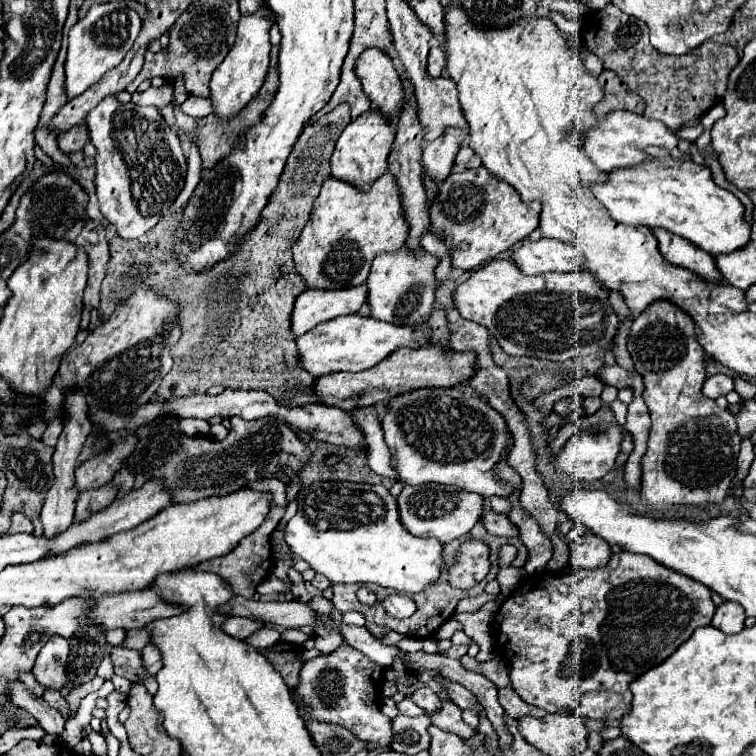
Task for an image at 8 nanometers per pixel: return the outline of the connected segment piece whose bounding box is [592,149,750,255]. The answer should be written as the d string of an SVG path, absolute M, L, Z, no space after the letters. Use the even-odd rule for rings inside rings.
M648 149L640 165L614 169L604 183L594 183L594 197L610 211L612 219L648 229L666 229L688 239L710 255L732 253L750 241L750 225L744 223L740 199L714 183L712 171L692 159L678 159L664 149Z

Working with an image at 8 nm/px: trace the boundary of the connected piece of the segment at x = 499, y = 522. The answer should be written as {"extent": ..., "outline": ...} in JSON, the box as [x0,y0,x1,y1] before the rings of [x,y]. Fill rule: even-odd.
{"extent":[482,509,520,537],"outline":[[[486,509],[486,513],[482,515],[482,523],[490,535],[500,535],[500,537],[518,537],[520,535],[518,527],[512,525],[506,515],[494,513],[492,509],[490,511]]]}

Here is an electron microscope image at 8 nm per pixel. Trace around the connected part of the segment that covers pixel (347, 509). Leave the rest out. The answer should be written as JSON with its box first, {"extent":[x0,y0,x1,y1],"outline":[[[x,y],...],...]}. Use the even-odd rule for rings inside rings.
{"extent":[284,481,444,593],"outline":[[[320,481],[320,483],[312,483],[310,487],[304,487],[298,493],[298,513],[288,521],[284,539],[296,557],[308,561],[308,565],[316,573],[326,575],[332,583],[376,583],[380,587],[390,587],[400,593],[420,593],[422,589],[426,589],[438,581],[440,571],[442,571],[442,563],[444,563],[440,541],[436,541],[434,537],[416,537],[416,535],[408,533],[408,529],[404,529],[404,525],[400,521],[400,511],[396,509],[396,497],[384,485],[366,485],[366,483],[350,483],[350,481]]]}

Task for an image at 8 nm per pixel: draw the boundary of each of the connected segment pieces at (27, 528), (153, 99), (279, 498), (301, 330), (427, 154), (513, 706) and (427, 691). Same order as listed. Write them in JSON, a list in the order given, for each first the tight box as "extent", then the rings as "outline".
[{"extent":[8,513,34,533],"outline":[[[16,513],[16,515],[12,517],[12,527],[10,527],[8,533],[32,533],[32,529],[34,529],[34,527],[32,527],[32,523],[28,521],[28,517]]]},{"extent":[132,83,174,109],"outline":[[[168,83],[162,85],[162,87],[158,87],[158,89],[150,87],[144,93],[136,91],[132,95],[132,103],[136,103],[136,105],[154,105],[154,107],[162,109],[162,107],[166,107],[172,101],[172,93],[174,93],[174,87],[168,85]]]},{"extent":[259,478,287,506],"outline":[[[276,478],[259,481],[259,491],[270,491],[274,495],[274,503],[279,506],[286,506],[287,485]]]},{"extent":[290,285,366,335],"outline":[[[366,285],[324,291],[324,289],[306,289],[294,301],[290,329],[294,335],[304,335],[314,329],[318,323],[336,319],[340,315],[356,313],[366,301]]]},{"extent":[422,129,466,183],"outline":[[[446,129],[438,139],[428,143],[422,153],[424,177],[442,183],[454,165],[454,155],[462,145],[466,133],[462,129]]]},{"extent":[498,689,546,719],"outline":[[[498,689],[498,699],[500,699],[500,705],[504,707],[504,711],[514,719],[526,717],[526,715],[532,715],[532,717],[544,717],[546,715],[544,709],[524,703],[514,689]]]},{"extent":[410,685,440,713],"outline":[[[418,685],[418,689],[410,697],[418,707],[422,707],[426,713],[434,713],[440,707],[438,695],[428,685]]]}]

